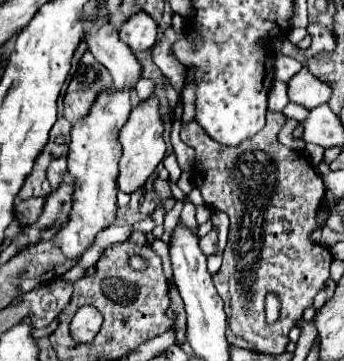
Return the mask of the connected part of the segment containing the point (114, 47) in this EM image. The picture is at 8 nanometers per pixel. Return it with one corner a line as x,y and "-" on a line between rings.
111,23
101,29
93,29
85,41
93,57
109,69
117,91
123,91
125,87
135,89
143,73
141,61
135,57
135,51
119,39
117,29

